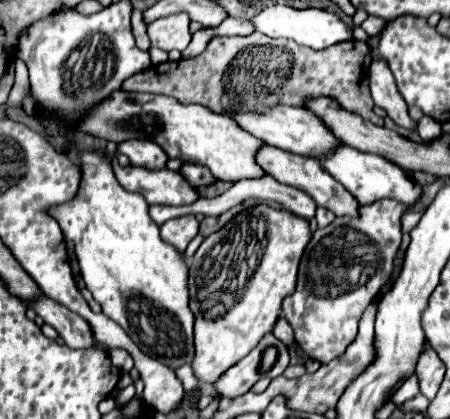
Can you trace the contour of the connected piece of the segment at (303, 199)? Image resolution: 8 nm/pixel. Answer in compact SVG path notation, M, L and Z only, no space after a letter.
M264 176L264 178L240 180L240 182L232 184L232 188L228 188L222 196L198 200L198 204L194 204L194 208L150 208L150 218L152 218L158 226L162 226L166 220L176 218L176 216L182 216L182 214L200 214L200 212L202 212L202 214L206 214L206 216L220 216L220 214L228 212L230 208L234 208L234 206L238 206L238 204L242 204L244 200L250 200L250 198L260 200L260 202L268 202L268 204L278 204L278 206L284 208L286 212L290 210L290 214L300 216L300 218L306 218L306 220L312 218L314 212L316 212L316 204L314 204L314 200L312 200L308 194L304 194L302 190L294 190L294 188L288 186L288 184L280 184L278 180L274 180L274 178L270 178L270 176Z

